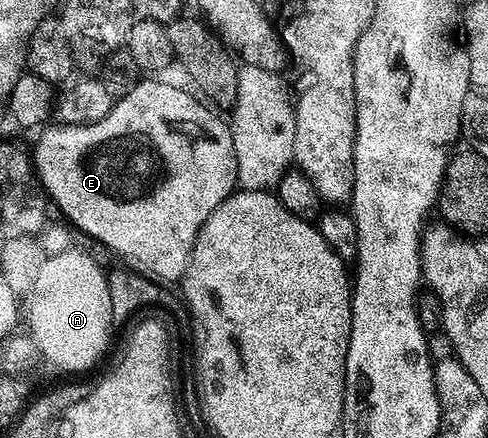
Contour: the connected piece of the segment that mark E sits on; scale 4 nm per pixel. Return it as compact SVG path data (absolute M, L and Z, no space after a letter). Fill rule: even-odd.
M141 80L129 94L119 95L112 111L97 123L45 125L39 131L36 150L34 146L31 151L35 177L64 218L81 233L124 258L129 271L164 284L183 279L202 224L238 186L229 123L192 94L168 82Z

